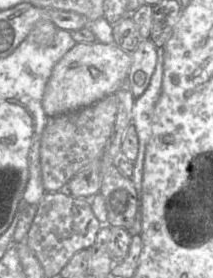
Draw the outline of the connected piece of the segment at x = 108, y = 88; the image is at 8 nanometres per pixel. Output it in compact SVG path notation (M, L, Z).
M77 43L54 66L45 86L42 106L49 117L57 117L91 106L116 93L127 81L132 55L116 43Z

